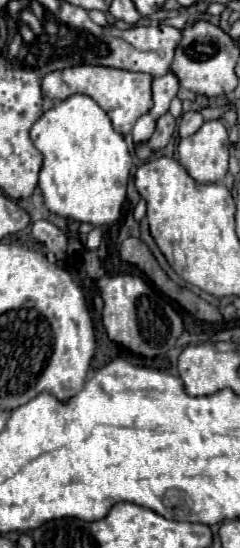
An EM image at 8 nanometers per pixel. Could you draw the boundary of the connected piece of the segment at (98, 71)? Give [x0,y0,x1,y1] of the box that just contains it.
[42,66,152,136]

